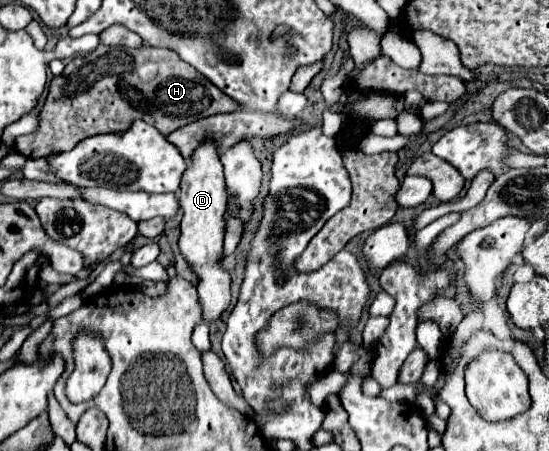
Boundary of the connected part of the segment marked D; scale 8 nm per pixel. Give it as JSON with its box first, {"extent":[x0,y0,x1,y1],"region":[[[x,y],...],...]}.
{"extent":[179,141,231,323],"region":[[[205,141],[193,153],[193,161],[185,169],[185,177],[181,181],[181,237],[179,249],[185,257],[187,265],[197,273],[199,285],[199,305],[203,311],[205,323],[215,323],[221,313],[229,307],[231,301],[231,277],[223,269],[223,235],[225,235],[225,211],[227,211],[227,193],[225,193],[225,177],[223,165],[219,161],[217,149],[211,141]]]}

